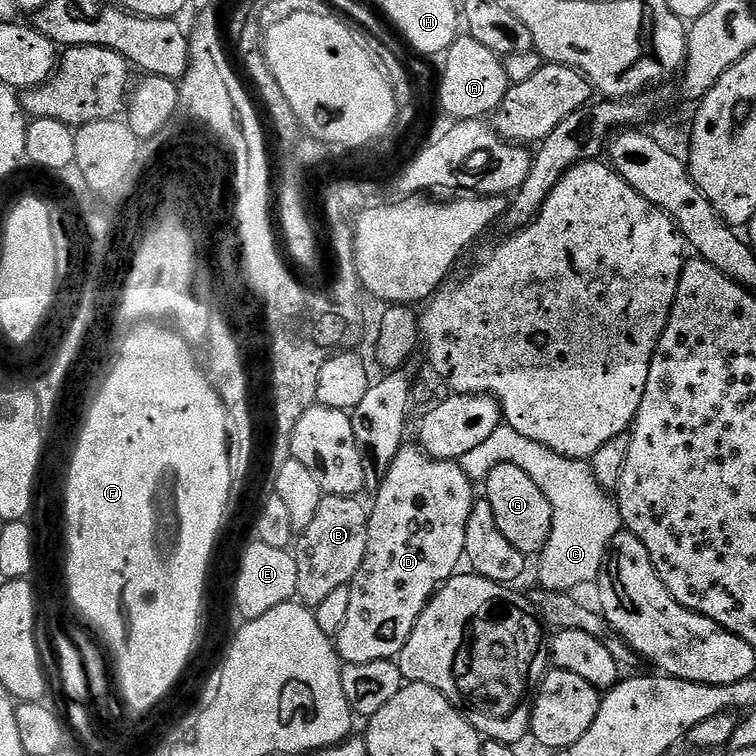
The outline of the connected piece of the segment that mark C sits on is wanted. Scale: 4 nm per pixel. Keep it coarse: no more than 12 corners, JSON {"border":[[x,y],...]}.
{"border":[[501,426],[458,463],[473,482],[518,466],[546,494],[543,591],[599,577],[622,531],[589,461]]}

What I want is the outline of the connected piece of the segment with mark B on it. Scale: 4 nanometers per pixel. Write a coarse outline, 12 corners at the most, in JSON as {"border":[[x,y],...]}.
{"border":[[325,496],[294,541],[296,596],[322,606],[366,558],[369,509]]}

